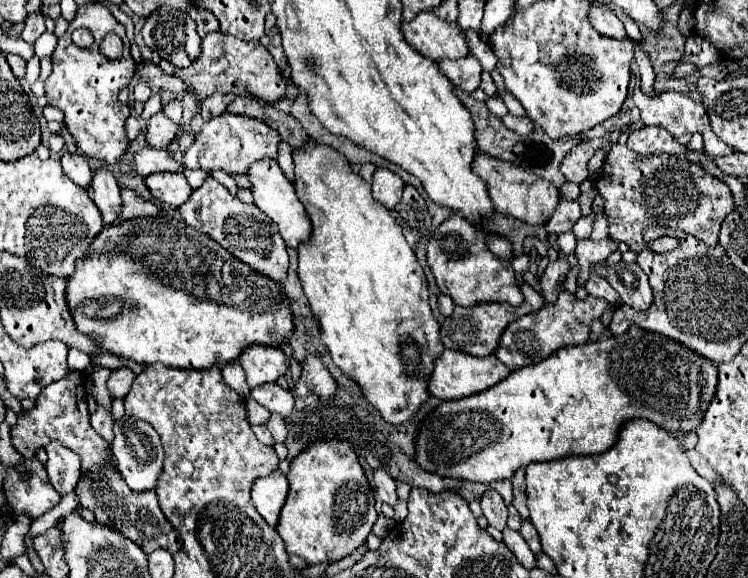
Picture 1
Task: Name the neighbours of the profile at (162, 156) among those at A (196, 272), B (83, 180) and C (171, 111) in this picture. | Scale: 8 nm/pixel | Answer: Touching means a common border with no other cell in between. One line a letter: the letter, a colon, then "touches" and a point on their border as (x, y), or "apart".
A: apart
B: apart
C: apart

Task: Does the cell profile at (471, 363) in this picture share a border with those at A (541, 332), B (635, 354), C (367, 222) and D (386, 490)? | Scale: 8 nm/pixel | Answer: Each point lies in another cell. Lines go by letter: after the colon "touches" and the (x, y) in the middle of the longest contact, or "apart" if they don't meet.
A: touches (501, 361)
B: touches (477, 392)
C: touches (432, 370)
D: apart

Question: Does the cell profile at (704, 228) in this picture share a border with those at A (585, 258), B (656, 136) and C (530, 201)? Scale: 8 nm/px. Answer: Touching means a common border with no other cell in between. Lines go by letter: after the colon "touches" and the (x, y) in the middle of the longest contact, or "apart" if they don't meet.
A: touches (613, 239)
B: touches (661, 154)
C: apart

